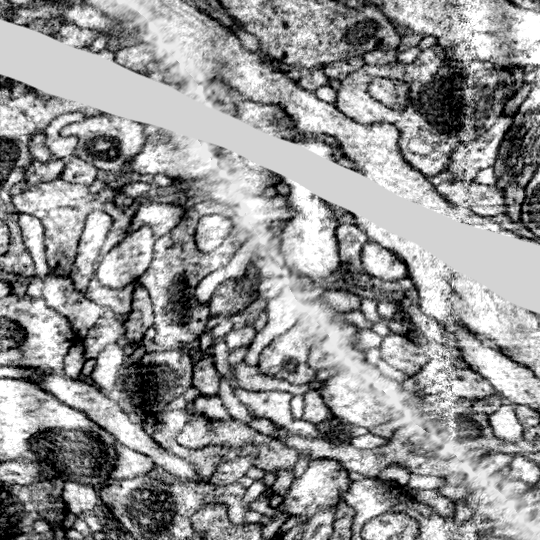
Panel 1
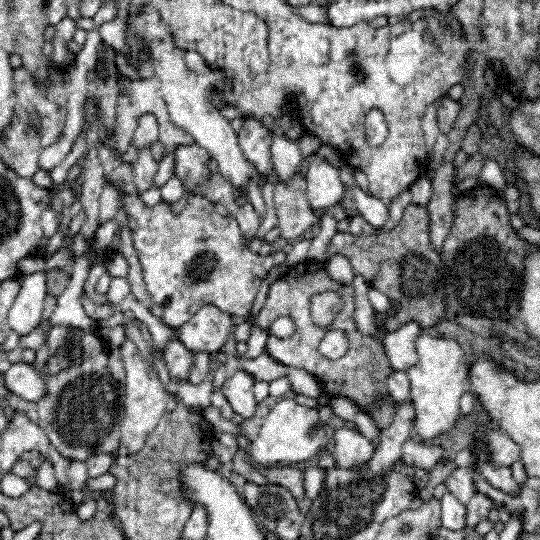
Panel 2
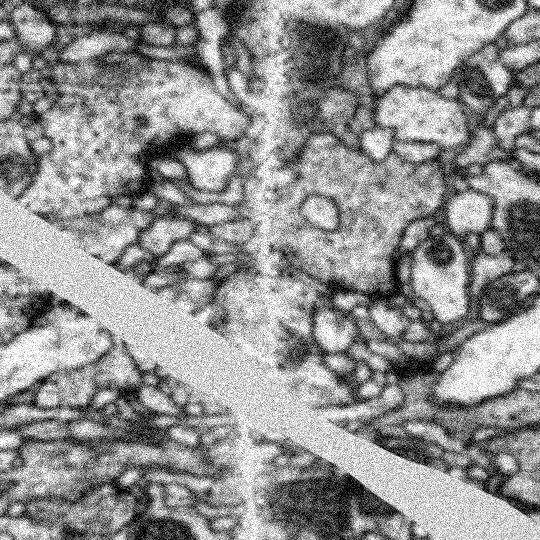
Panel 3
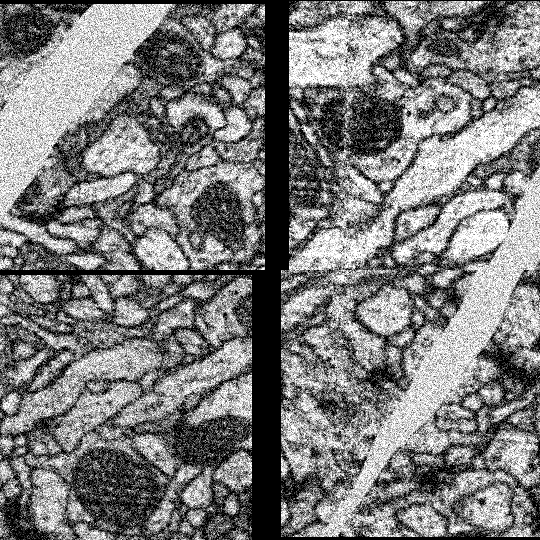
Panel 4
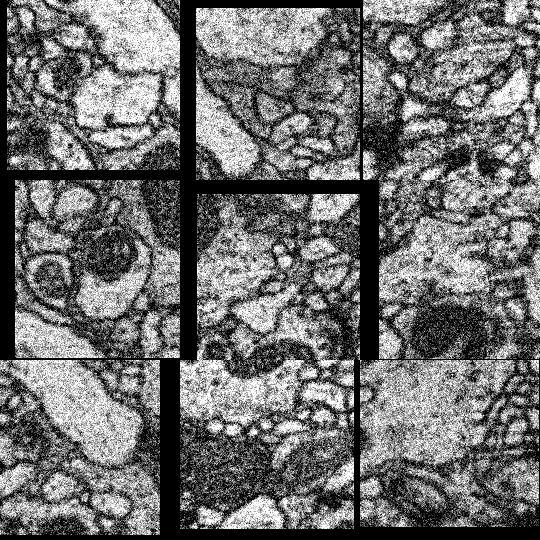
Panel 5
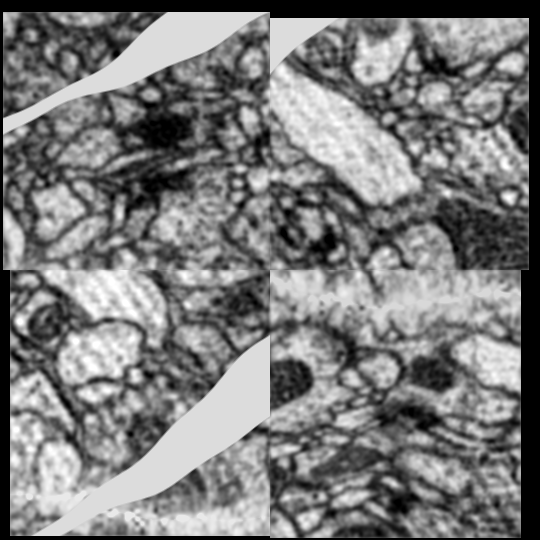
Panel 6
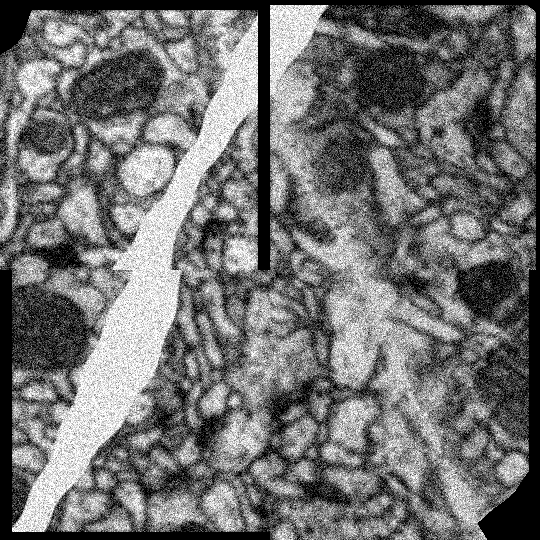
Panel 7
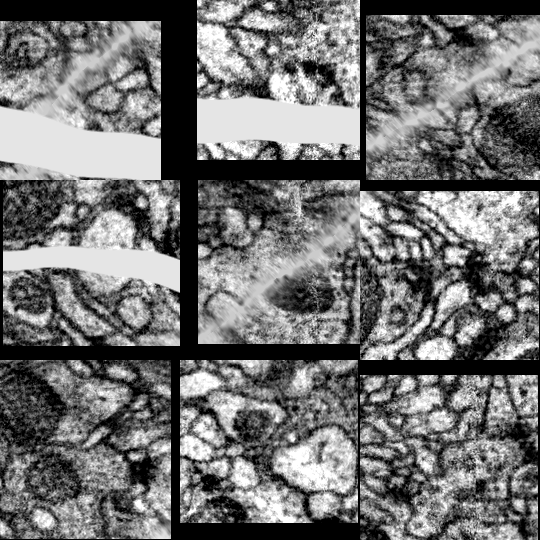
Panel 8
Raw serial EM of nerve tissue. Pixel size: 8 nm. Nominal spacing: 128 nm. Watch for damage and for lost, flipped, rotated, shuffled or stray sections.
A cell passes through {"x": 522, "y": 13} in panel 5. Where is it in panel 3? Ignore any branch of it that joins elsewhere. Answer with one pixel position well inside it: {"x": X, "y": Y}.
{"x": 33, "y": 28}

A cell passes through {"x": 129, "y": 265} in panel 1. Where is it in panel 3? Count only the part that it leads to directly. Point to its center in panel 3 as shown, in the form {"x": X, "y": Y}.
{"x": 437, "y": 269}

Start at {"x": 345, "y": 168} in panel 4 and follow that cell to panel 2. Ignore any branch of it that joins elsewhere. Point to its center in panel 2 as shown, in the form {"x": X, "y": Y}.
{"x": 324, "y": 188}

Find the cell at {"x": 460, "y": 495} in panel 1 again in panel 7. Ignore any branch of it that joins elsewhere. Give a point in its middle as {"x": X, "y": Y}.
{"x": 270, "y": 520}

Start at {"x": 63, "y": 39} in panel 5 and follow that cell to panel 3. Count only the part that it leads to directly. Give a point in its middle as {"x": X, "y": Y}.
{"x": 534, "y": 26}

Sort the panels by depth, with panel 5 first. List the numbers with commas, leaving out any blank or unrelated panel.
5, 6, 3, 2, 8, 7, 4, 1

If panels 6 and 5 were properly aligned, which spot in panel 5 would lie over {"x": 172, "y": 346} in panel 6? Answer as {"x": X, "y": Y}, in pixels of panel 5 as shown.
{"x": 207, "y": 115}

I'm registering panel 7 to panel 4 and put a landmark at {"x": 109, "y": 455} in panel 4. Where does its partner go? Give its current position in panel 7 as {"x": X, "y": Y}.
{"x": 63, "y": 311}

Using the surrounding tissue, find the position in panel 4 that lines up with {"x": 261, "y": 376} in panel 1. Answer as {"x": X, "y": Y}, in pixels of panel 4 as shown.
{"x": 0, "y": 356}

